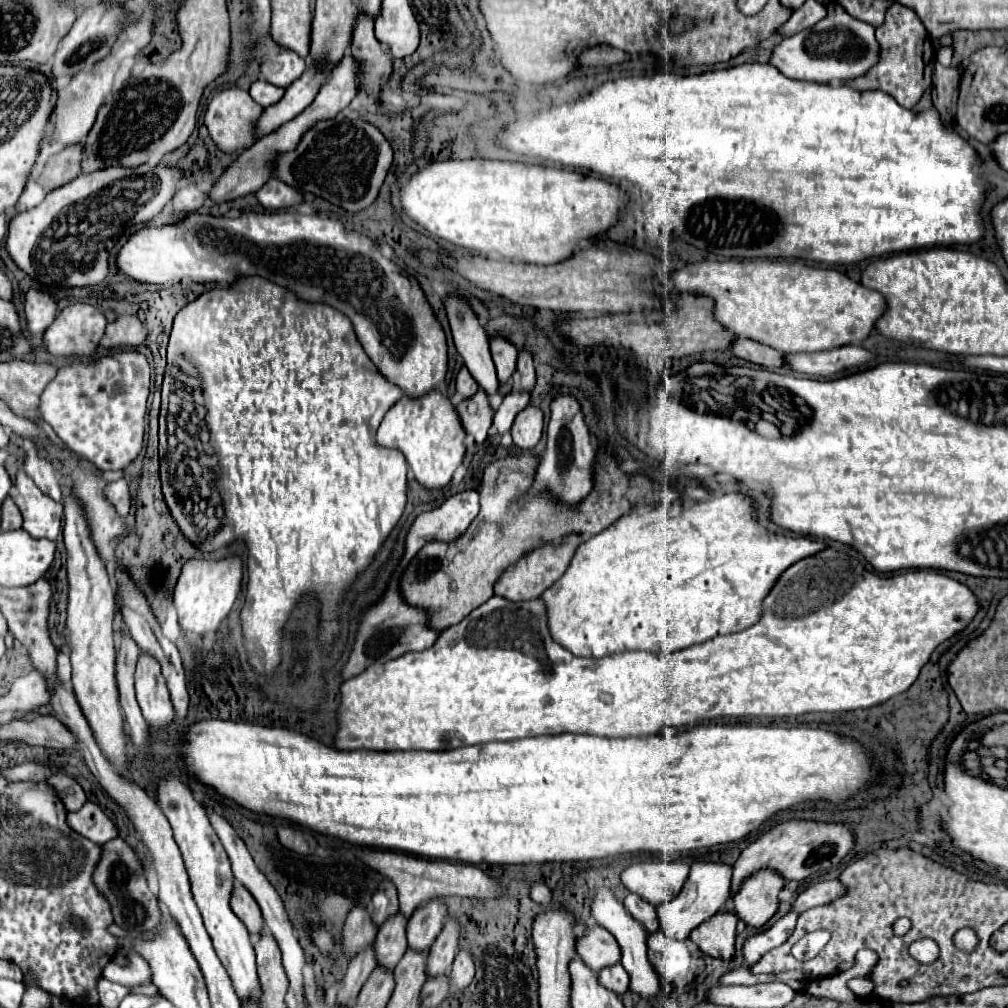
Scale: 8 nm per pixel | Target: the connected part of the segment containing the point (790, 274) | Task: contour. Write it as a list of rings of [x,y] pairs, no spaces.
[[[736,259],[698,261],[676,269],[668,277],[676,291],[694,291],[714,301],[714,319],[736,337],[748,337],[782,353],[824,351],[848,343],[860,343],[872,331],[876,315],[884,311],[884,297],[848,279],[834,269],[810,267],[792,259]]]

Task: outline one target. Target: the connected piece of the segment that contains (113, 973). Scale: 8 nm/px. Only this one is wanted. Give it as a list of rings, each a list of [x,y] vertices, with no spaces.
[[[128,953],[128,959],[132,963],[128,967],[120,967],[116,961],[110,961],[104,967],[104,977],[114,983],[122,983],[126,987],[136,987],[136,985],[148,983],[150,981],[148,963],[138,953]]]

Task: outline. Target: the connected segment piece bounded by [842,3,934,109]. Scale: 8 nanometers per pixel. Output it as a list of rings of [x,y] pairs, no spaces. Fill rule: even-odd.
[[[892,3],[886,11],[884,25],[876,29],[876,41],[880,45],[878,63],[872,65],[872,69],[862,77],[844,81],[842,85],[848,85],[856,91],[880,89],[892,95],[904,109],[912,109],[920,101],[924,89],[928,89],[932,69],[934,69],[934,45],[922,21],[916,17],[916,13],[912,13],[912,9]]]

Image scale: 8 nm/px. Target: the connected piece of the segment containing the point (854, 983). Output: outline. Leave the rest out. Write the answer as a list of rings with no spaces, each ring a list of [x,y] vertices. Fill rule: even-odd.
[[[866,977],[850,979],[847,985],[850,987],[850,989],[852,989],[853,993],[860,995],[860,997],[866,997],[866,995],[870,995],[870,991],[872,991],[872,981],[870,981],[870,979],[866,979]]]

